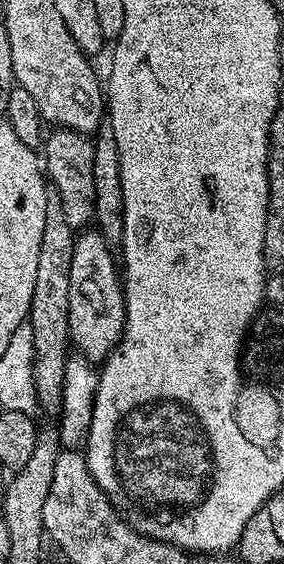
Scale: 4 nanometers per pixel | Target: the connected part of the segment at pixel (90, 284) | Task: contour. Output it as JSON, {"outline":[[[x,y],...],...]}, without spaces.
{"outline":[[[84,230],[74,242],[74,258],[70,258],[70,310],[68,311],[68,334],[73,345],[89,362],[107,360],[116,343],[124,333],[124,290],[118,260],[112,257],[110,242],[98,230]]]}

